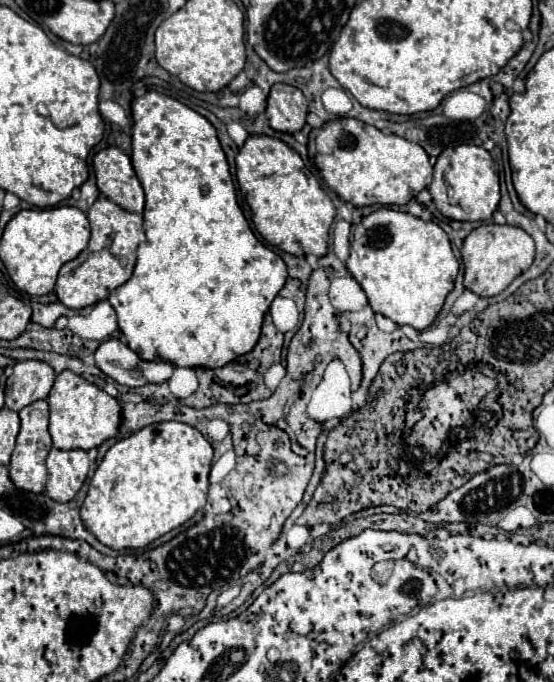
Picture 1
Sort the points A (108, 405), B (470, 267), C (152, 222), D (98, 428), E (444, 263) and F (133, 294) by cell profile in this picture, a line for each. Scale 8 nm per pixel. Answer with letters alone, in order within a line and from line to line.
A D
B
C F
E

